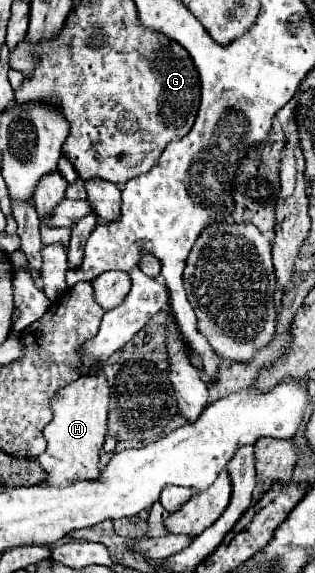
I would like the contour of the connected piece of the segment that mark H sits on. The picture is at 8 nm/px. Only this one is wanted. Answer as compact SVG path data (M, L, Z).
M94 372L94 376L80 376L76 382L62 388L58 400L54 400L54 418L44 428L48 448L38 456L38 464L46 474L42 484L54 486L56 482L98 480L102 476L98 462L106 438L108 394L108 382L102 372Z

